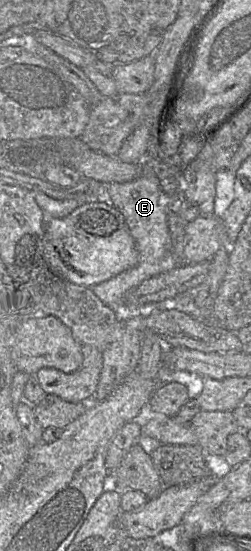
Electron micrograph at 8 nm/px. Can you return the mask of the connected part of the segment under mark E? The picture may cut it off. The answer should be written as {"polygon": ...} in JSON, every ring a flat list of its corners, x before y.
{"polygon":[[145,160,139,163,141,173,136,179,108,183,109,201,123,215,138,253,138,262,134,267,91,287,96,296,111,309,126,305,125,295,129,290,138,287,145,280,175,267,175,257,172,258,171,255,172,242,168,227,170,198,162,190,160,181,149,163]]}

